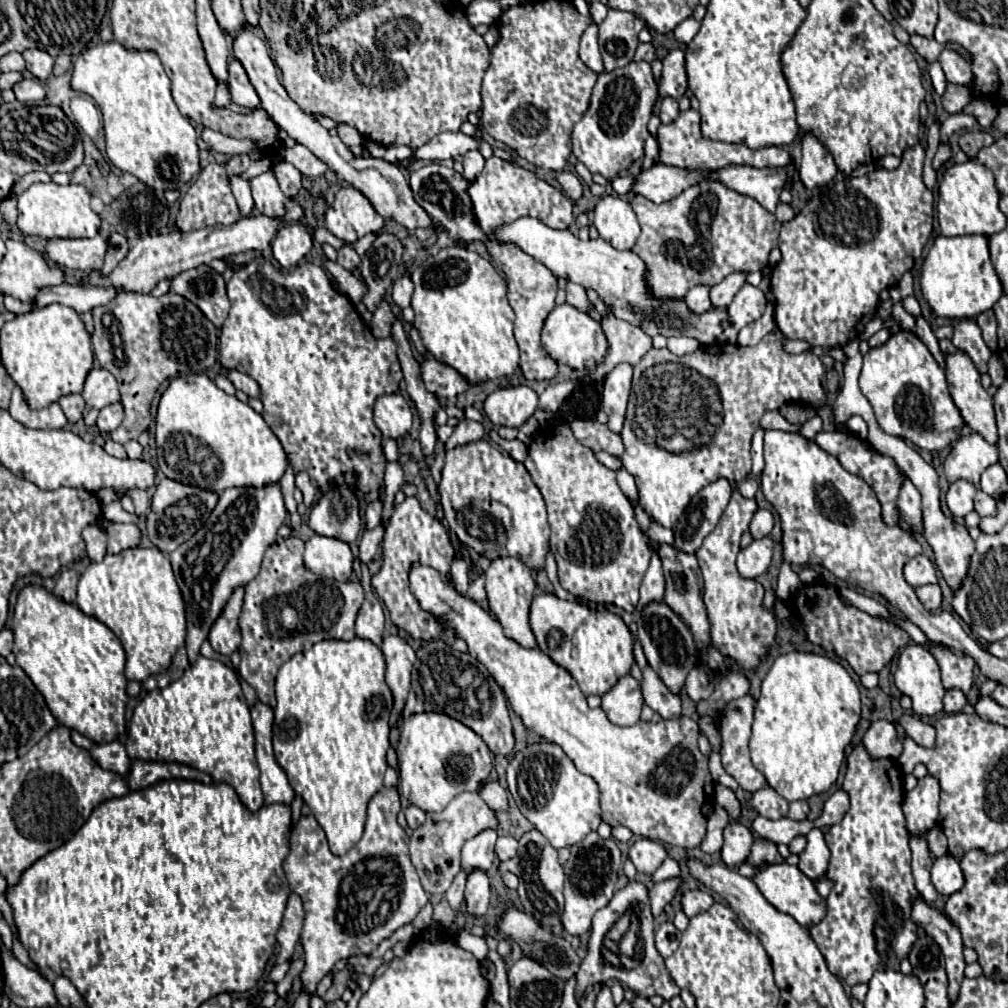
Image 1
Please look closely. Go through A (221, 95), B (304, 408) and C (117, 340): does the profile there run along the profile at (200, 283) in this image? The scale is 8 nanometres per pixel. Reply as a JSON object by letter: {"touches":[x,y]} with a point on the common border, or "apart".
{"A":"apart","B":{"touches":[229,303]},"C":{"touches":[196,306]}}

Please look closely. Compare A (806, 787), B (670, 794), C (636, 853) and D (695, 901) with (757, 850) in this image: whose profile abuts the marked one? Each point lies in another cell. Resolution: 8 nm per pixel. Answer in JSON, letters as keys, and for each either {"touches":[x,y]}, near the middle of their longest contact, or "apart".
{"A":"apart","B":"apart","C":"apart","D":"apart"}

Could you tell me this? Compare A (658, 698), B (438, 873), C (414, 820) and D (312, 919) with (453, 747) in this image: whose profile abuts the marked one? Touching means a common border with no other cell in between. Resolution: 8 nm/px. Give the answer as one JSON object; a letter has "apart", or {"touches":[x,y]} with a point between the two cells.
{"A":"apart","B":{"touches":[450,801]},"C":{"touches":[417,806]},"D":{"touches":[399,793]}}

